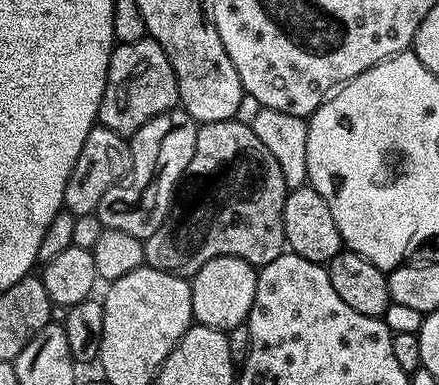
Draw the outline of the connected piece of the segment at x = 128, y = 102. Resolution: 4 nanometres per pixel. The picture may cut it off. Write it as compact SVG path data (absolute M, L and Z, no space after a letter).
M150 36L137 43L116 44L111 50L103 98L99 104L98 124L124 135L133 135L157 115L179 105L179 88L165 51Z

